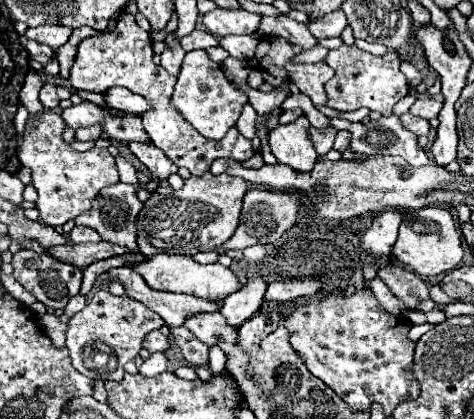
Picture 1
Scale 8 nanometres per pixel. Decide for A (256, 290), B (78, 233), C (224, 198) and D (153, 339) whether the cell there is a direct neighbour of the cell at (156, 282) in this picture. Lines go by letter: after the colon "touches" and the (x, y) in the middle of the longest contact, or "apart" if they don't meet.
A: touches (232, 293)
B: apart
C: touches (169, 252)
D: apart

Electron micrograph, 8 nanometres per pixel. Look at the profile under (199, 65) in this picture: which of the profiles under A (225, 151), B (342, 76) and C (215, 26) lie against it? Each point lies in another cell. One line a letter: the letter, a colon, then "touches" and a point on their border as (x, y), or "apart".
A: touches (205, 135)
B: apart
C: apart

